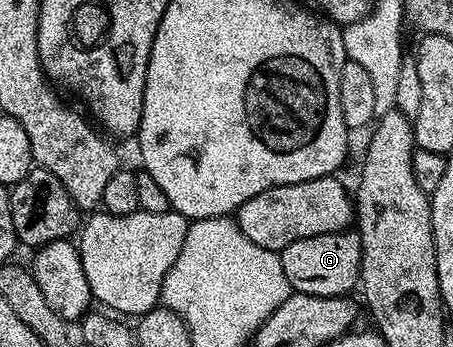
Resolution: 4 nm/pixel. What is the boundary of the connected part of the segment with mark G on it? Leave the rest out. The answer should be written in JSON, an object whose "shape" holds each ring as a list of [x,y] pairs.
{"shape":[[[353,230],[299,238],[291,242],[291,246],[282,248],[279,255],[283,274],[287,274],[293,292],[312,296],[349,296],[361,279],[361,239]]]}

